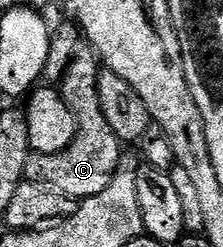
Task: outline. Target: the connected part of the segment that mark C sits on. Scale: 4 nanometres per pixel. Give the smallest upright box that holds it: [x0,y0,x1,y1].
[25,50,124,202]

